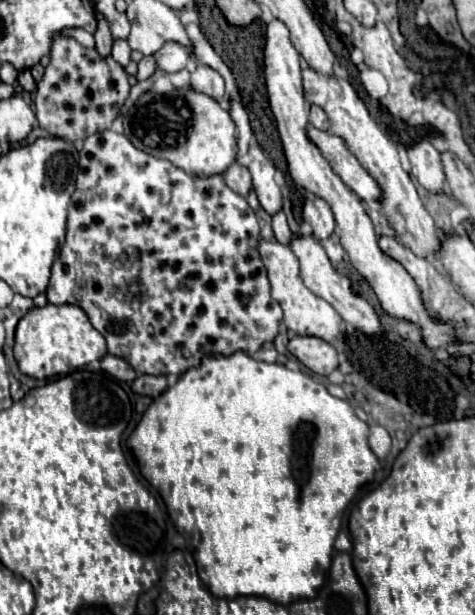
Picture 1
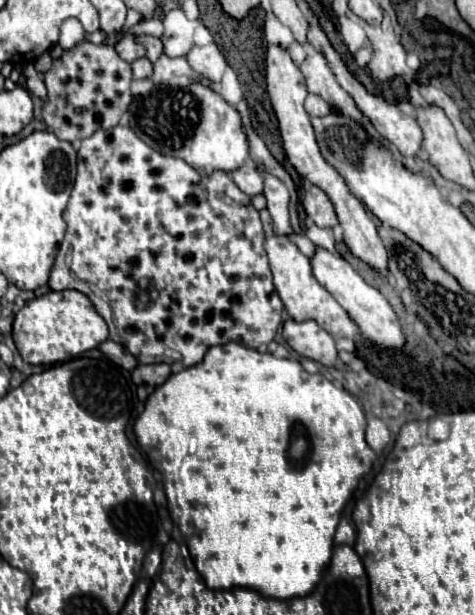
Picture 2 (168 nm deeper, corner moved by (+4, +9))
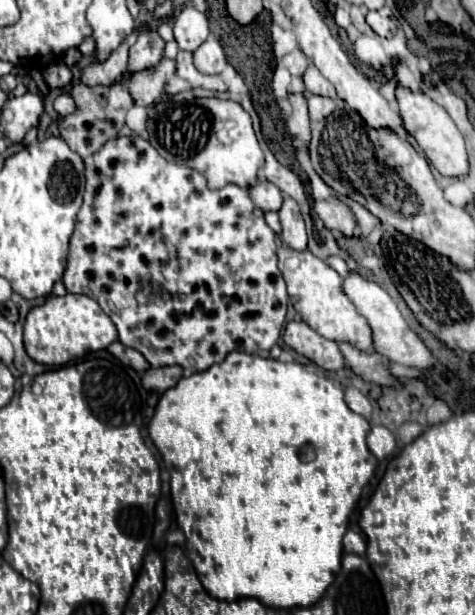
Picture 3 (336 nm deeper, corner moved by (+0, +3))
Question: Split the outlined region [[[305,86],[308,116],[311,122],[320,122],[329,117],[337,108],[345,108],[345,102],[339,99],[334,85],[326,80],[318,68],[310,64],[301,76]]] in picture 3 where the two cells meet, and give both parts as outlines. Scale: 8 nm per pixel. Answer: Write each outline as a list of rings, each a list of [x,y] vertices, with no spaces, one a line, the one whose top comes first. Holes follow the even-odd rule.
[[[310,64],[301,77],[307,94],[331,97],[331,99],[334,99],[335,102],[337,102],[337,108],[346,107],[345,102],[339,99],[336,89],[334,89],[334,85],[330,84],[330,81],[324,78],[315,65]]]
[[[305,93],[308,106],[308,116],[311,122],[320,122],[329,117],[337,109],[337,102],[331,97]]]

